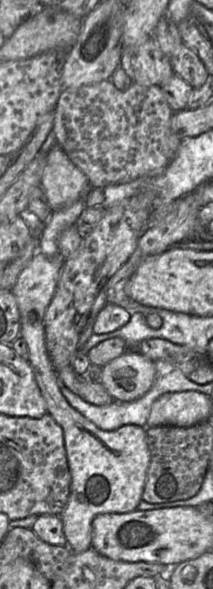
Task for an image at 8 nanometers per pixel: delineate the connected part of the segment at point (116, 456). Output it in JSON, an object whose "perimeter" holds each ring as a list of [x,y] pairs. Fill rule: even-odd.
{"perimeter":[[[40,321],[22,323],[20,336],[29,350],[29,363],[44,397],[47,410],[64,432],[67,460],[71,472],[68,503],[60,517],[64,525],[67,546],[73,553],[92,547],[94,518],[102,513],[126,513],[137,509],[151,460],[146,427],[127,424],[116,430],[103,430],[73,408],[61,391],[57,372],[45,344],[45,327]]]}

